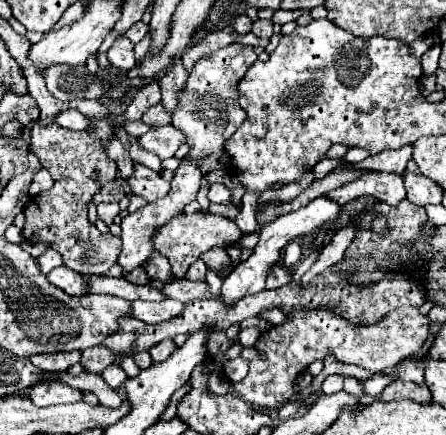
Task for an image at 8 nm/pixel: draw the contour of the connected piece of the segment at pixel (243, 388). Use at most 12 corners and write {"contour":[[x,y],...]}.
{"contour":[[394,309],[374,325],[298,311],[260,335],[264,357],[232,387],[278,409],[332,351],[370,371],[418,353],[430,319]]}

